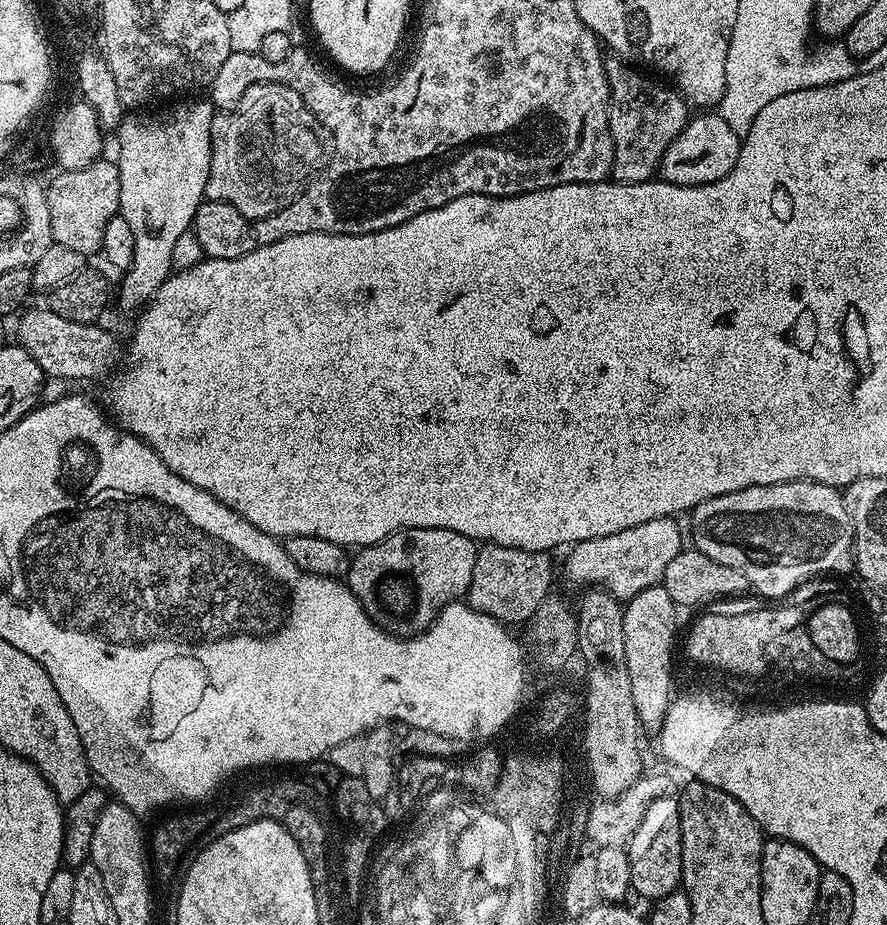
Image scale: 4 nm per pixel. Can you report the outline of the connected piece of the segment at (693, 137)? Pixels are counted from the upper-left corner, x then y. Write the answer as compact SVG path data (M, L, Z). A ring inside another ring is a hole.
M718 114L696 115L689 119L688 125L666 146L662 154L658 172L667 184L698 186L718 182L726 178L734 162L738 162L741 133L730 130L730 126L726 126L726 122Z

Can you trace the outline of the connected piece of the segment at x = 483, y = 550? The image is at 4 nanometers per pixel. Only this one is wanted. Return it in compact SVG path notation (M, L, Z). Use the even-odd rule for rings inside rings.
M491 542L477 547L474 558L474 574L470 574L470 586L466 603L475 612L492 616L505 626L527 625L534 610L553 591L552 560L548 552L531 552Z

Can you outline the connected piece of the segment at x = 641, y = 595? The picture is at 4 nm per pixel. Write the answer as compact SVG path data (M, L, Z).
M660 584L634 594L623 605L625 665L632 683L634 706L645 729L659 729L668 706L674 699L672 692L672 643L676 640L676 612L678 605Z

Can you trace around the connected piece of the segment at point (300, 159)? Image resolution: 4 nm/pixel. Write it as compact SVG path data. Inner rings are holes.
M251 84L239 102L227 110L217 111L212 117L212 161L204 195L208 200L234 206L234 210L250 222L264 220L297 200L328 163L329 155L330 137L326 126L318 122L298 93L284 84Z

